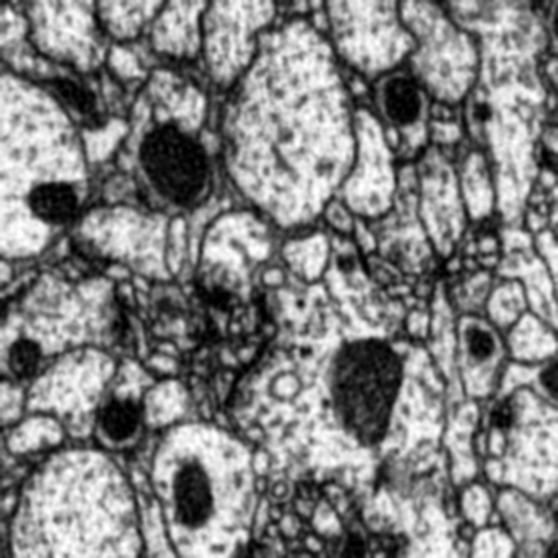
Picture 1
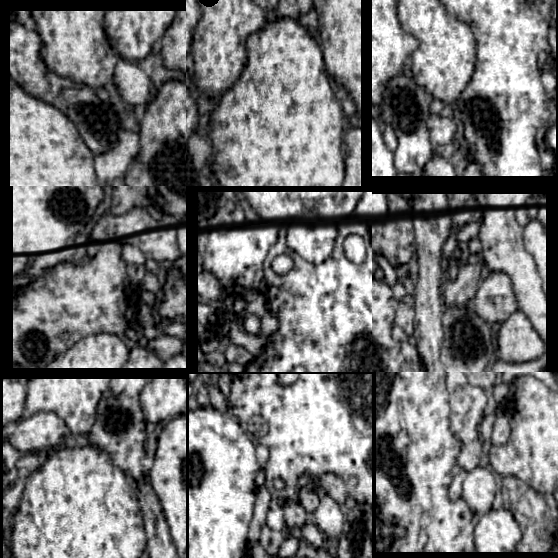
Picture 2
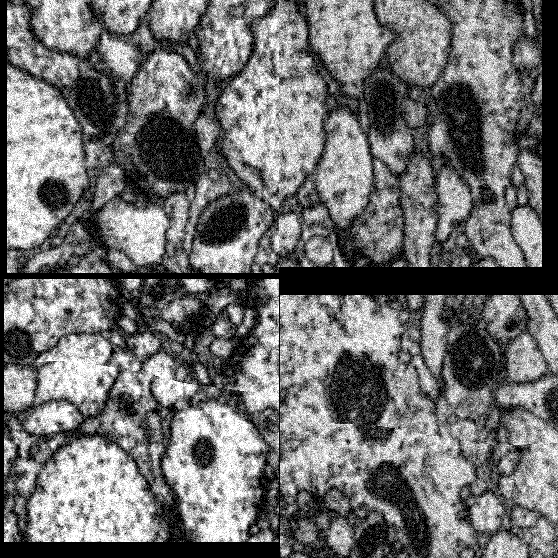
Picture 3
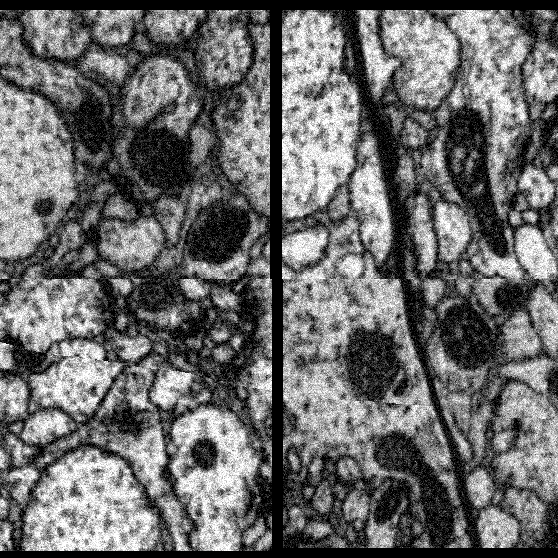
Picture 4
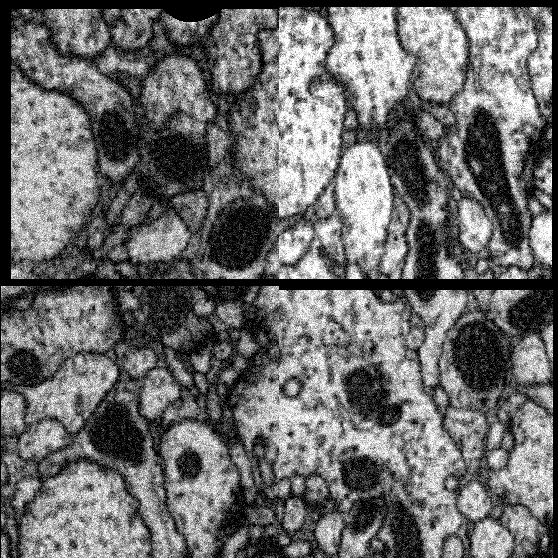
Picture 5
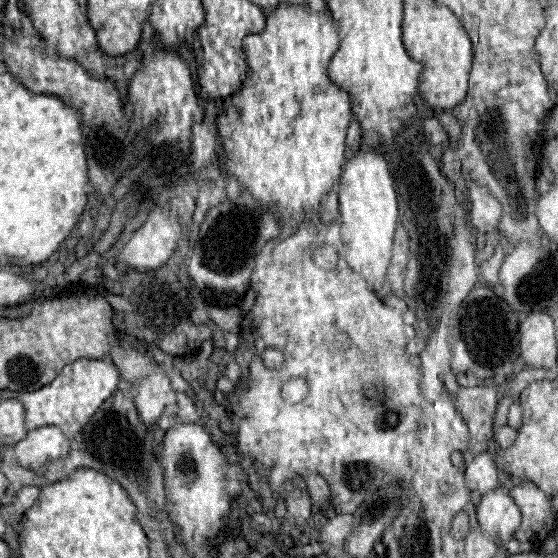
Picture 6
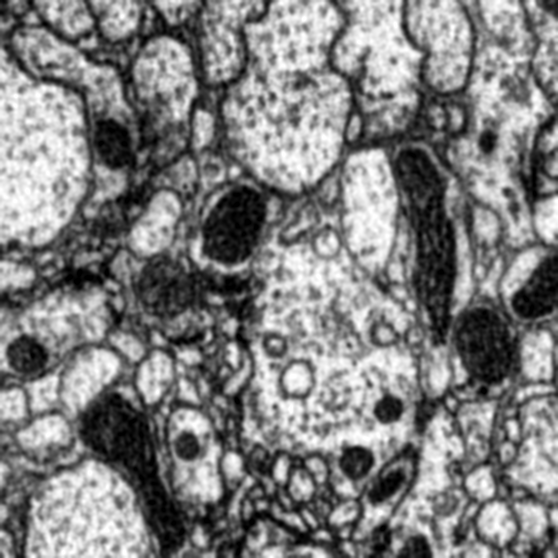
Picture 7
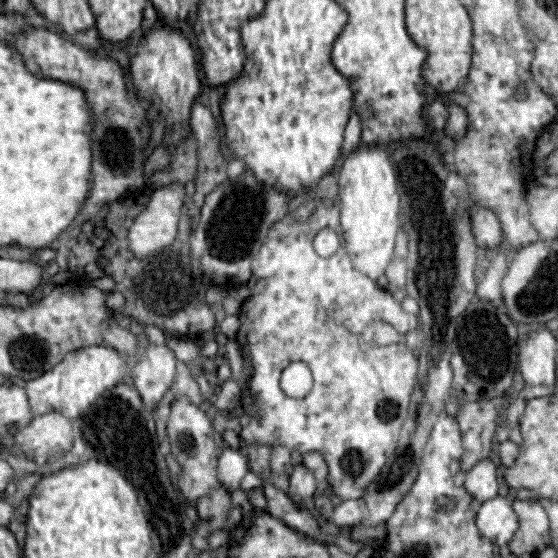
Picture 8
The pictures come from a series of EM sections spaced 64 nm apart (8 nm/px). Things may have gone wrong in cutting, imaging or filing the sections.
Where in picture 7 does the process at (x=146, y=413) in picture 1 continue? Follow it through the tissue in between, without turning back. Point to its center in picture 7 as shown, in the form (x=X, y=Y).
(x=155, y=376)

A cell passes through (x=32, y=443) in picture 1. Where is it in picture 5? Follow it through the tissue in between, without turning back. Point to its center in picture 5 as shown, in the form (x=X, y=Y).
(x=47, y=436)

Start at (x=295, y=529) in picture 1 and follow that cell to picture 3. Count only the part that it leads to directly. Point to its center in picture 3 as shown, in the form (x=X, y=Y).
(x=307, y=534)

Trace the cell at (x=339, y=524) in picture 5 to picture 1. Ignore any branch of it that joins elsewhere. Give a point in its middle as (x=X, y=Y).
(x=326, y=525)

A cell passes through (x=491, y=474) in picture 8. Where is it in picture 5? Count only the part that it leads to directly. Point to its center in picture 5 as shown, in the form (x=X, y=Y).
(x=474, y=502)

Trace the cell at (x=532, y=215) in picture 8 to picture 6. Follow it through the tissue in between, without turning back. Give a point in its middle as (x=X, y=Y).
(x=554, y=209)

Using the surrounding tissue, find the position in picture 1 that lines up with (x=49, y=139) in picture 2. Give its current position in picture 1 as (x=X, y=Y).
(x=39, y=120)

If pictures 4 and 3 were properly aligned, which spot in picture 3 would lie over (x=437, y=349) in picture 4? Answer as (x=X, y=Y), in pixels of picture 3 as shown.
(x=445, y=373)

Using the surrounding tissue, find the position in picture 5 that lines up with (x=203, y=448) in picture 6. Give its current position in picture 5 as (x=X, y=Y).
(x=205, y=441)

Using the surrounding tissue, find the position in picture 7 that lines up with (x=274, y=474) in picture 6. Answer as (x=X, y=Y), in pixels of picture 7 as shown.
(x=276, y=461)

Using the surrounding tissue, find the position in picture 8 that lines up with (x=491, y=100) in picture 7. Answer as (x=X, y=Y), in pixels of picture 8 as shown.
(x=491, y=100)

